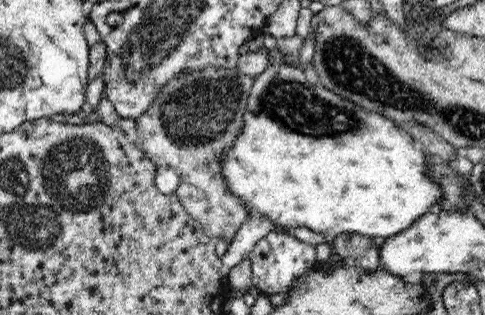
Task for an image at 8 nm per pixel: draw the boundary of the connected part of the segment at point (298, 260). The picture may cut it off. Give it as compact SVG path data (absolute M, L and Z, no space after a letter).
M270 231L252 250L253 287L261 290L264 295L288 293L293 286L306 276L318 264L314 244L304 243L290 233Z

